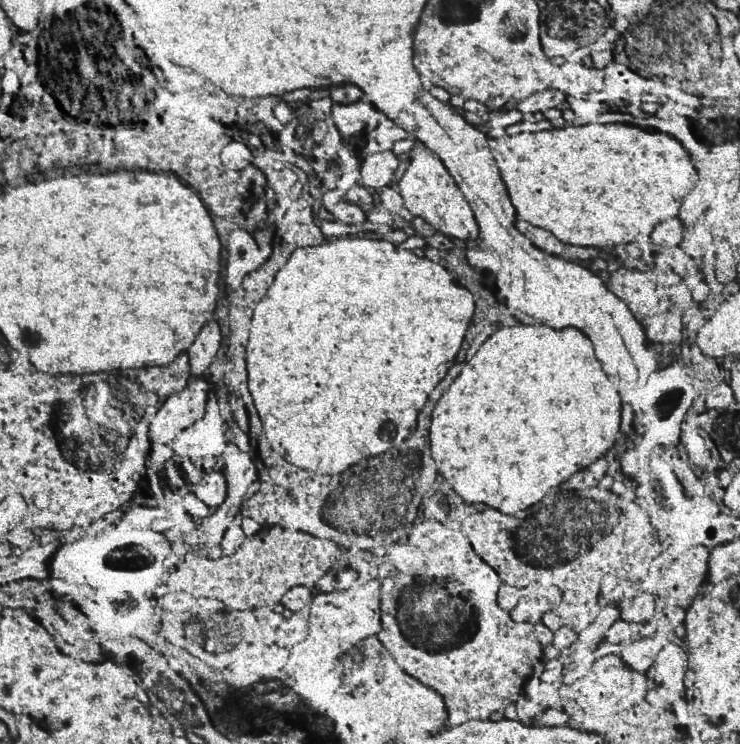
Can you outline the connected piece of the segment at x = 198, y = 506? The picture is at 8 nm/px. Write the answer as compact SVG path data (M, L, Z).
M188 494L184 500L186 500L186 510L188 510L188 516L190 516L190 518L194 518L196 522L204 520L204 518L210 514L210 508L208 508L204 502L200 502L194 494Z

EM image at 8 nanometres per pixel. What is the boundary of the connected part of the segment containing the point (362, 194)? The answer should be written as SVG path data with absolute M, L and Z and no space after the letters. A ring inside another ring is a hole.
M354 186L352 190L348 190L348 198L352 202L370 202L372 200L372 194L366 186Z

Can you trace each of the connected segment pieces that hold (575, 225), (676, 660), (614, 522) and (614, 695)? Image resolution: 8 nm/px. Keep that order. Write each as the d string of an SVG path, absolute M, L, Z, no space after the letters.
M588 124L588 126L572 126L572 128L552 130L552 132L520 132L520 134L504 136L500 140L490 142L490 148L492 148L492 154L494 154L496 166L500 170L504 190L510 198L512 208L514 208L514 214L518 218L522 218L524 222L530 222L538 228L544 228L544 230L552 232L556 236L556 240L560 240L562 244L572 244L572 246L614 248L616 244L628 244L628 242L634 242L634 240L644 240L644 238L648 238L650 230L658 222L678 216L680 202L684 200L684 196L696 184L696 174L694 174L694 168L692 168L692 160L686 156L686 152L682 150L682 146L674 138L670 138L668 134L662 134L662 132L650 132L650 130L628 126L628 124L606 124L606 126L604 124Z
M674 642L660 650L660 654L654 662L654 674L656 674L658 684L662 684L666 688L682 690L686 672L688 672L688 654L684 652L684 648L680 644Z
M592 488L588 492L550 492L532 508L522 510L520 514L500 514L494 508L480 508L474 514L466 516L468 544L478 558L482 558L500 578L502 584L514 588L526 588L534 584L540 598L530 604L518 604L510 616L514 622L532 622L538 624L542 614L554 612L560 618L562 626L572 628L580 634L588 628L602 610L598 604L598 594L608 602L618 604L624 600L624 590L640 582L648 566L676 540L668 528L656 528L650 516L640 510L636 504L626 502L622 496L616 496L610 490Z
M602 656L598 658L592 668L572 684L560 688L560 694L574 700L582 710L588 712L604 712L604 714L616 714L620 710L626 710L634 706L638 700L642 700L648 692L648 680L644 674L630 670L618 656Z

